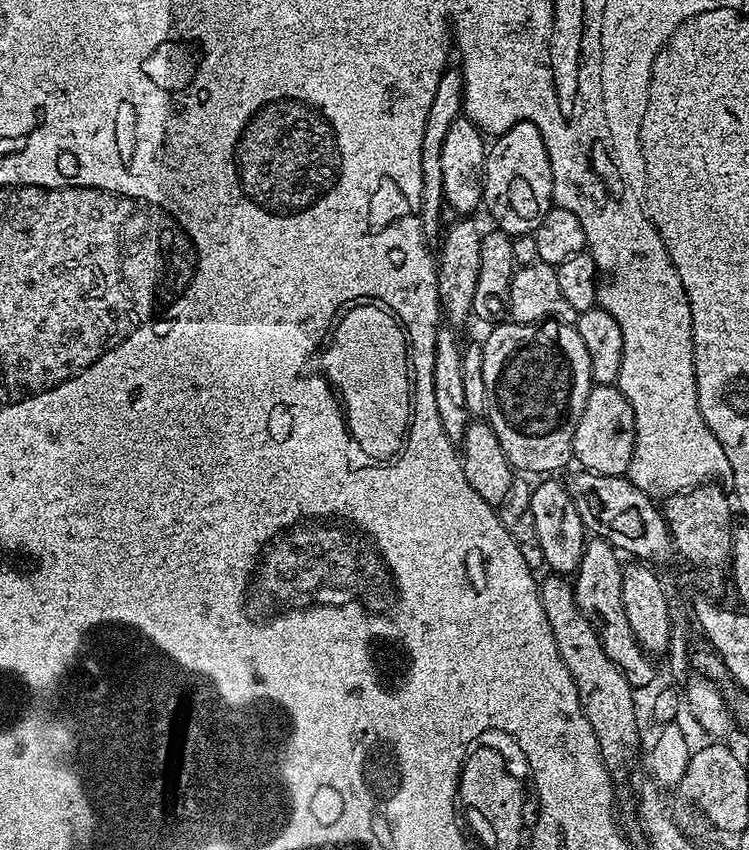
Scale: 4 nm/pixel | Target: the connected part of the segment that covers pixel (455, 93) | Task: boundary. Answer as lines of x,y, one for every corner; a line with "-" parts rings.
445,67
438,78
438,90
434,90
434,102
430,102
430,114
426,114
426,130
422,134
422,202
420,203
420,225
424,240
429,246
439,245
442,239
440,210
445,207
442,190
442,142
450,126
462,114
466,100
464,73
459,67

